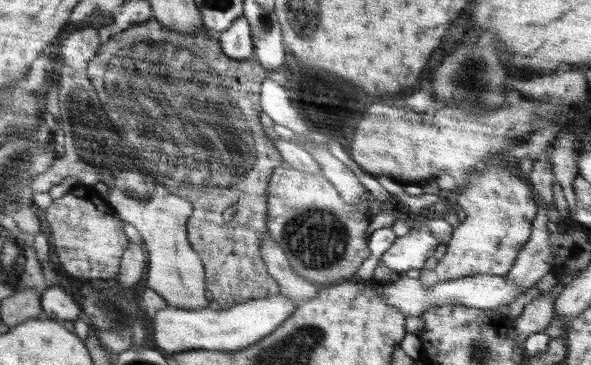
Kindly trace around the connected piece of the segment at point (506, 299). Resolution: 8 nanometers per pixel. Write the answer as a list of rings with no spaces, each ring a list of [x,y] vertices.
[[[402,274],[400,279],[393,281],[391,285],[382,285],[380,295],[384,301],[398,308],[405,316],[420,316],[428,308],[443,306],[446,304],[464,304],[475,310],[496,310],[500,306],[507,306],[515,302],[522,294],[522,290],[516,287],[516,282],[508,281],[499,275],[475,275],[463,279],[447,280],[435,286],[424,286],[419,279],[410,279]]]

